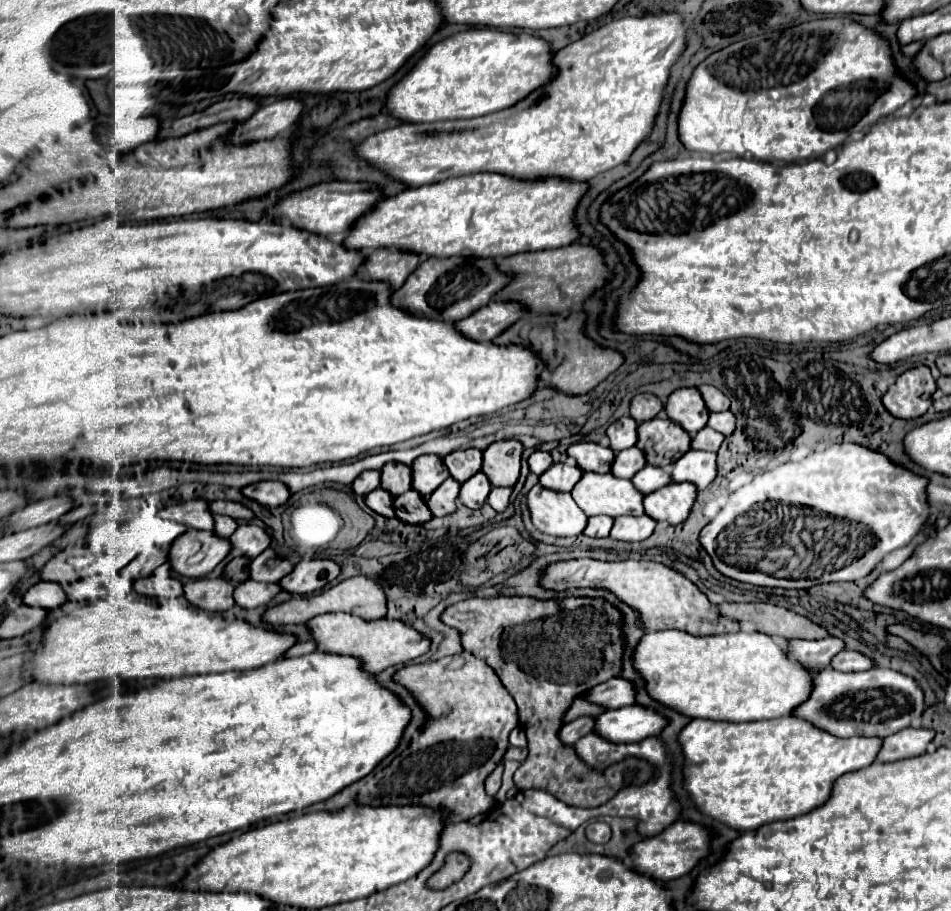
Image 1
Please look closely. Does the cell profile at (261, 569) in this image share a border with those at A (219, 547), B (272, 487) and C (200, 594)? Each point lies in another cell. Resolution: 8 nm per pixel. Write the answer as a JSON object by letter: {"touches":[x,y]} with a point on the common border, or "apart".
{"A":"apart","B":"apart","C":"apart"}

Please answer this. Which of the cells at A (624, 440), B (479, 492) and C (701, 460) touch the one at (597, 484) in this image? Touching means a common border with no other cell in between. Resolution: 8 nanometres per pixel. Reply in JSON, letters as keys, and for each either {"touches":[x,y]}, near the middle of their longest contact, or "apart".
{"A":"apart","B":"apart","C":"apart"}

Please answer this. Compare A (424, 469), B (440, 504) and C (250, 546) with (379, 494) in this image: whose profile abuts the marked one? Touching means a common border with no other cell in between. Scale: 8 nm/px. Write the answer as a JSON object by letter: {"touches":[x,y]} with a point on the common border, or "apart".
{"A":"apart","B":"apart","C":"apart"}

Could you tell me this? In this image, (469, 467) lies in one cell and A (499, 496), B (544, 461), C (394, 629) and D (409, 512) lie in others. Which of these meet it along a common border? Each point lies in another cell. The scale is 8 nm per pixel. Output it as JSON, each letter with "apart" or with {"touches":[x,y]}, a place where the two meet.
{"A":"apart","B":"apart","C":"apart","D":"apart"}

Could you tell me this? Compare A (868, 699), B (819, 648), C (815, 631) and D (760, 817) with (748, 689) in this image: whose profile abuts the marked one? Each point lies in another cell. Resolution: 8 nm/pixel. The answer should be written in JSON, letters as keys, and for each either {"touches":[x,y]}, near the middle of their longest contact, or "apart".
{"A":{"touches":[809,697]},"B":{"touches":[798,659]},"C":{"touches":[773,635]},"D":{"touches":[741,721]}}

